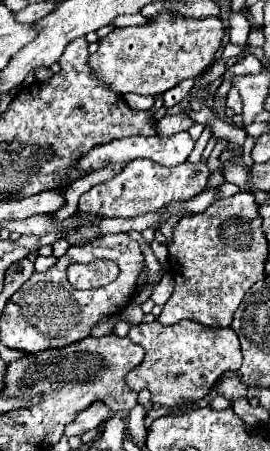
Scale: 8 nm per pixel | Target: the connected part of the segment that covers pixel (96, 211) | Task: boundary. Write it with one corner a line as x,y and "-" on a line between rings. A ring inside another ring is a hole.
132,160
128,166
122,168
116,176
108,182
92,186
88,192
80,196
78,212
80,214
94,214
96,218
102,216
138,216
144,212
156,212
170,200
190,200
200,194
210,180
212,172
206,162
184,162
174,168
160,166
152,160
-
132,202
132,204
124,204

